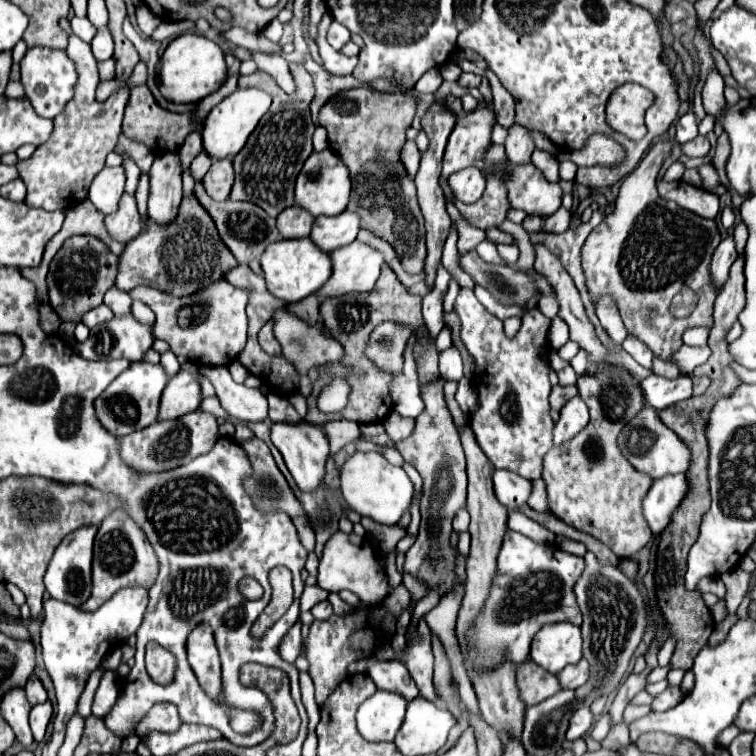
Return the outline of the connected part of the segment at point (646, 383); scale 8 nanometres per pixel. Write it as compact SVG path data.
M651 374L649 378L639 382L639 388L643 392L645 402L661 412L663 408L687 400L691 396L691 378L689 376L679 376L677 380L667 380L663 376Z

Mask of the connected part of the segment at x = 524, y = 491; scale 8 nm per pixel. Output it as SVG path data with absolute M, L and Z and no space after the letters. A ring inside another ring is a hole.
M495 470L493 484L497 500L509 510L517 510L519 506L523 506L531 494L531 482L509 470Z

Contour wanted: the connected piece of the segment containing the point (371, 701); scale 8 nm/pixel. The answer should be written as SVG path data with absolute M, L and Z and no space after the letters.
M377 690L357 710L357 728L369 742L391 742L405 720L407 700L397 692Z

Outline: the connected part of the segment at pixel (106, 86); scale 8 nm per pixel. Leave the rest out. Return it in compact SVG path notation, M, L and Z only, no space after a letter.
M109 80L109 82L99 82L97 86L97 102L105 102L119 86L131 86L131 84L125 84L125 82L119 82L119 80Z

